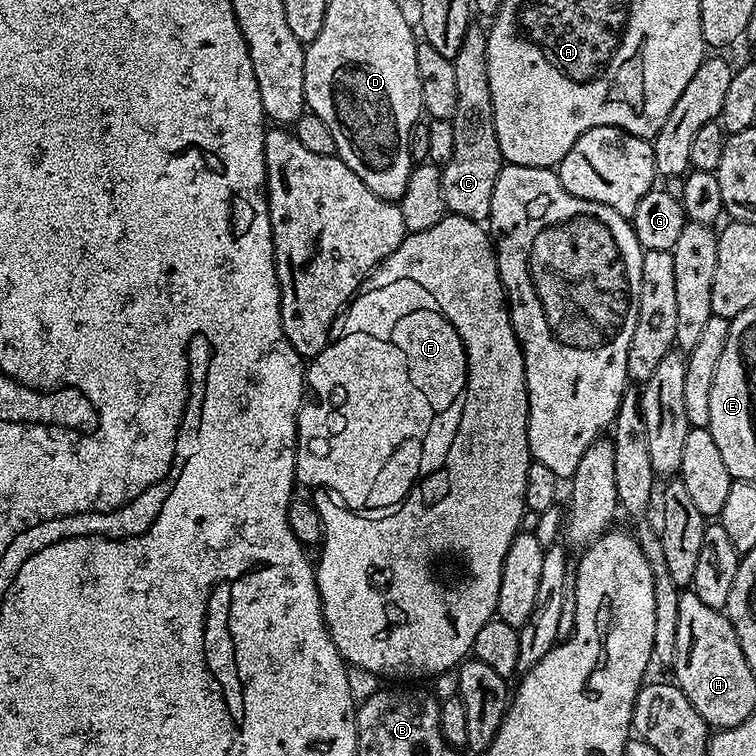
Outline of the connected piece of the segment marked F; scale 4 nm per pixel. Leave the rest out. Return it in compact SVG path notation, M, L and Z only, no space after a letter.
M419 307L402 315L398 321L386 326L385 340L402 348L408 356L410 374L414 384L428 396L428 400L442 408L446 406L460 390L464 376L464 347L462 338L454 330L454 326L433 307Z

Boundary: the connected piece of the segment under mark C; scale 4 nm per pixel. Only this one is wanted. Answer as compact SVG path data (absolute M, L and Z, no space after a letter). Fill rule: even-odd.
M473 22L468 25L466 38L462 38L458 54L452 57L454 86L458 89L458 106L451 118L454 154L442 166L440 177L445 209L454 216L484 222L490 214L494 182L498 182L498 174L506 161L498 146L498 134L494 130L494 106L490 102L490 74L486 58L488 34L478 24Z

